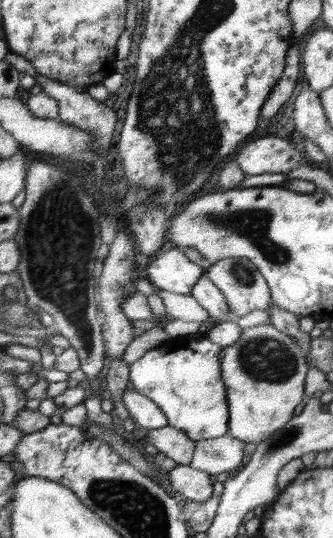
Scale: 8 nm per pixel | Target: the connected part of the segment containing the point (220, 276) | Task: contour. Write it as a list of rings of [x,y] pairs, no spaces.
[[[229,256],[217,260],[205,271],[205,275],[213,281],[213,285],[221,291],[229,306],[229,318],[227,321],[235,321],[256,309],[268,309],[271,303],[271,289],[261,272],[249,258]]]

